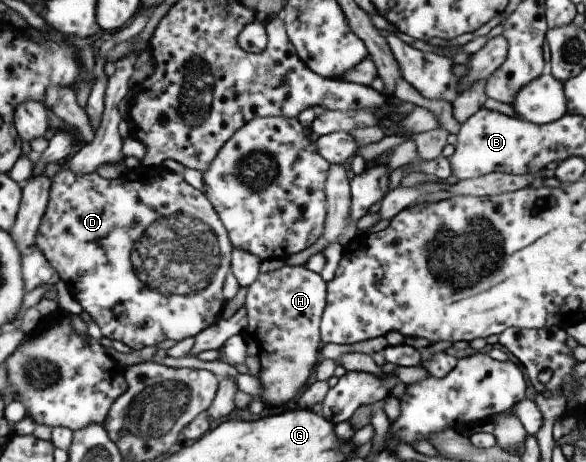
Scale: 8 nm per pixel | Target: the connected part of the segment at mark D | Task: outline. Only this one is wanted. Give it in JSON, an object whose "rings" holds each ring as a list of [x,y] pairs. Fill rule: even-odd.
{"rings":[[[69,161],[61,163],[60,166],[62,166],[61,170],[53,177],[50,205],[48,205],[48,209],[44,213],[42,223],[40,223],[36,245],[48,257],[48,261],[52,263],[52,267],[56,269],[59,277],[65,282],[70,294],[81,305],[83,311],[88,311],[92,315],[92,320],[99,326],[103,336],[110,340],[122,342],[132,350],[140,350],[148,346],[157,346],[166,339],[177,343],[188,337],[194,338],[200,331],[206,330],[206,327],[213,326],[214,323],[220,321],[220,312],[225,303],[222,296],[222,287],[224,279],[229,273],[233,248],[228,240],[226,229],[222,226],[210,201],[198,187],[190,186],[180,175],[168,173],[168,169],[162,165],[150,167],[141,163],[139,166],[128,167],[124,169],[121,177],[116,180],[103,179],[97,172],[88,173],[88,175],[78,175],[78,173],[74,173],[70,169]]]}

